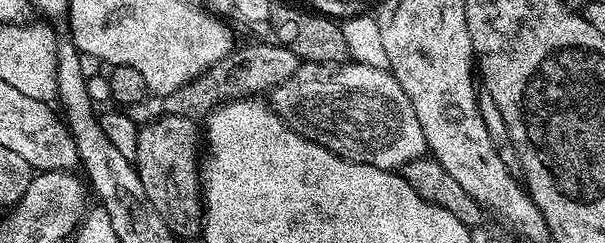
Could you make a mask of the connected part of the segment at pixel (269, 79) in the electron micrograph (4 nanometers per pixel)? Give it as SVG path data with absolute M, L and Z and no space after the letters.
M272 40L259 42L256 46L241 48L239 46L228 52L223 59L213 64L192 82L177 88L175 92L170 92L169 95L151 94L137 104L129 104L125 108L125 113L137 127L170 114L192 120L203 120L216 106L222 106L224 102L248 96L263 96L275 90L276 87L285 84L285 80L289 80L289 76L293 76L293 72L297 72L300 65L301 61L289 48L279 46Z

